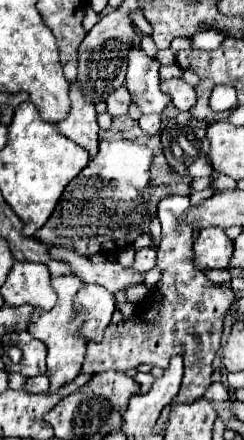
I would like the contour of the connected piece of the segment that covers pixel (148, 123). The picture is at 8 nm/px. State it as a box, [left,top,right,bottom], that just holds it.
[138,114,160,136]

